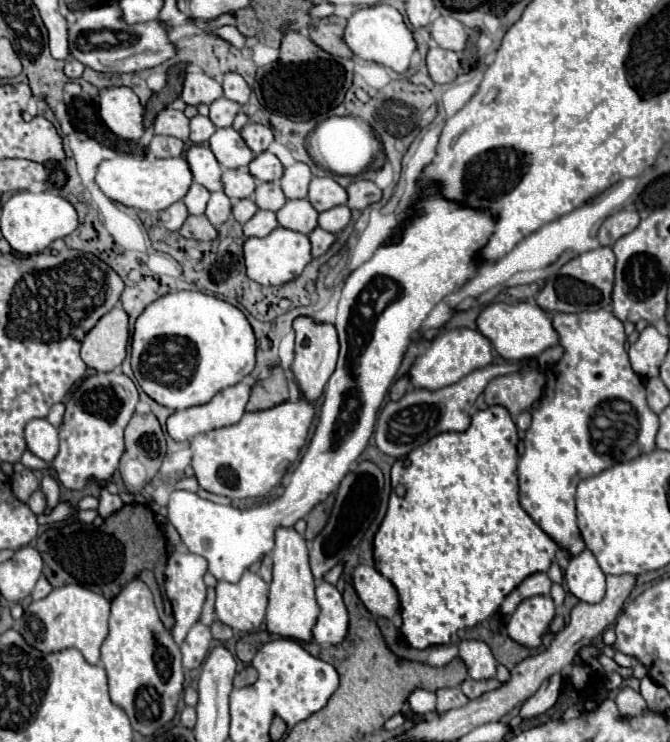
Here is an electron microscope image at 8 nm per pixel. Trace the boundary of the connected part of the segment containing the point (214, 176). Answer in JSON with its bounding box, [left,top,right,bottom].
[185,145,221,191]

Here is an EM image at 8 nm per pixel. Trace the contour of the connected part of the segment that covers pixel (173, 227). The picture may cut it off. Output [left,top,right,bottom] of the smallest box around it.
[157,201,187,231]

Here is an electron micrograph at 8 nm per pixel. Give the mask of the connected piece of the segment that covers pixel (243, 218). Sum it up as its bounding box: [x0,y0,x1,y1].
[233,199,257,223]

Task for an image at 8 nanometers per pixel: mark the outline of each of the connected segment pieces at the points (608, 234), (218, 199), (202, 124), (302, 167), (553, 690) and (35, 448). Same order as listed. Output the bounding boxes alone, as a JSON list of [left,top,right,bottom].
[[597,209,639,247],[205,193,231,225],[191,115,215,143],[279,163,313,199],[519,673,563,719],[25,419,59,463]]

